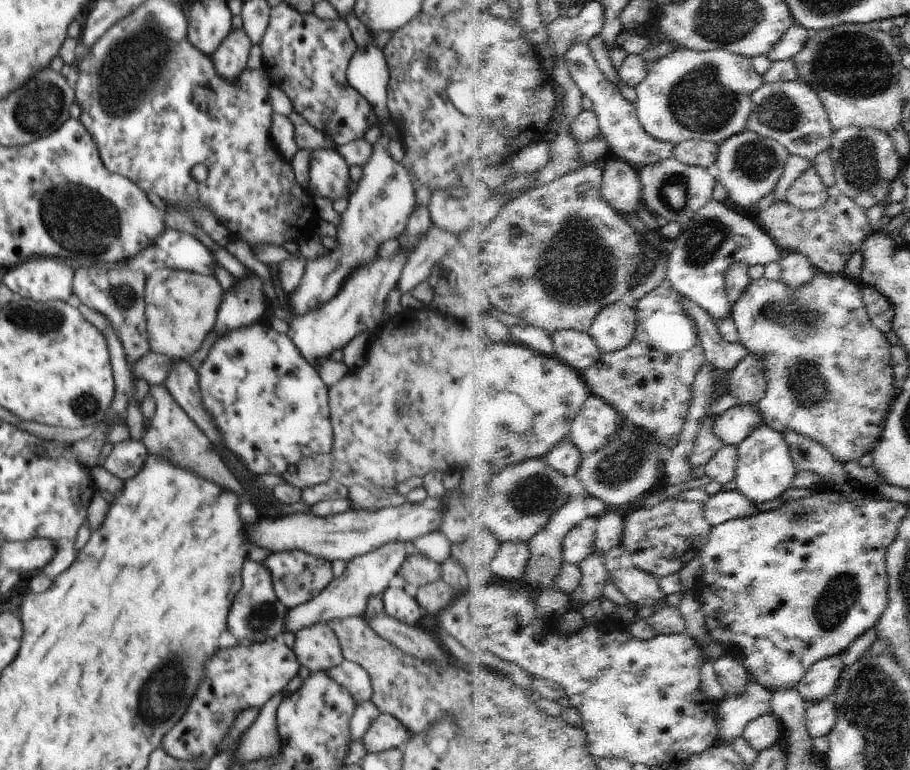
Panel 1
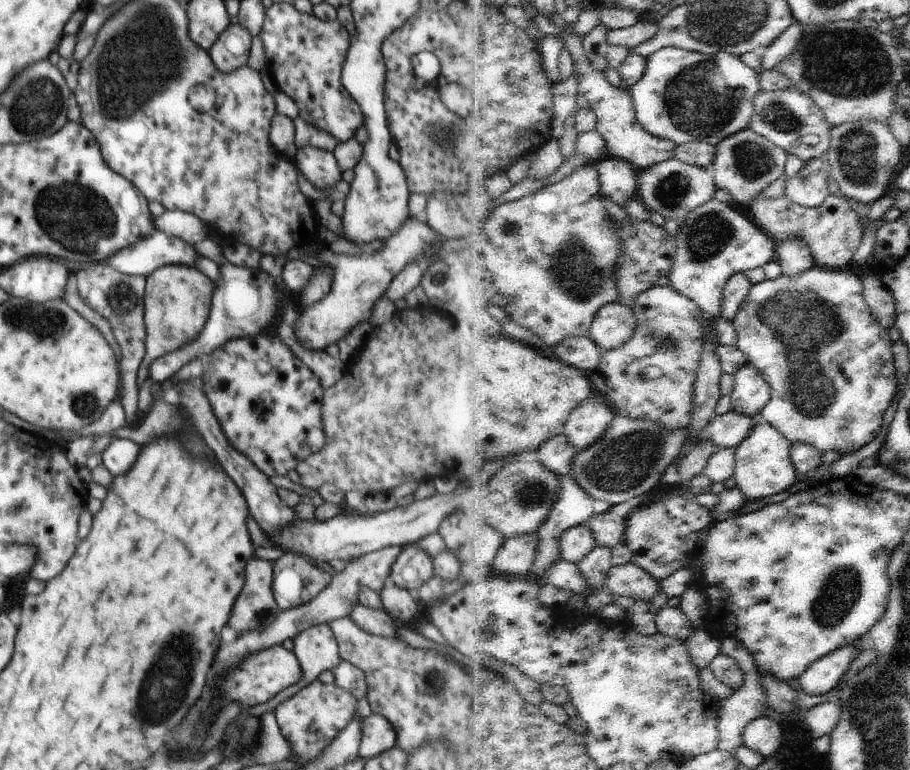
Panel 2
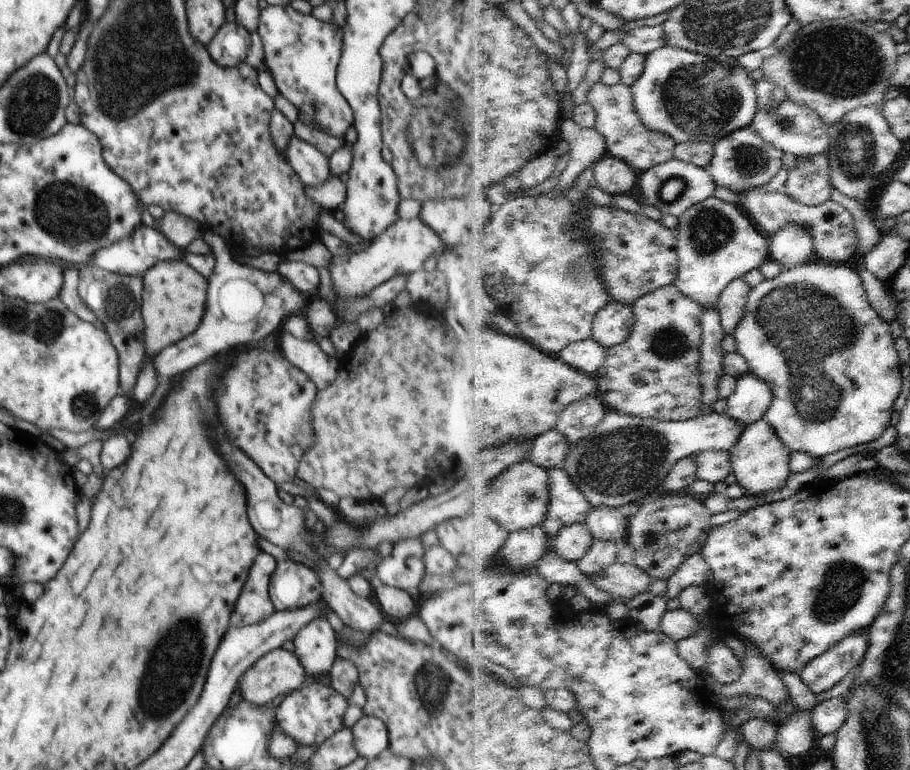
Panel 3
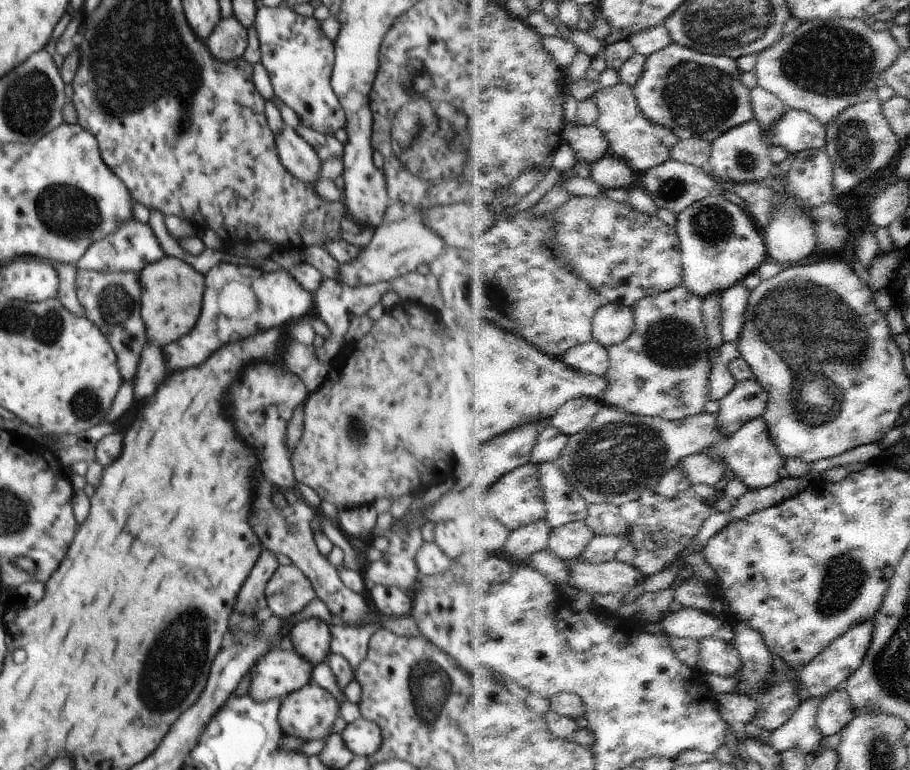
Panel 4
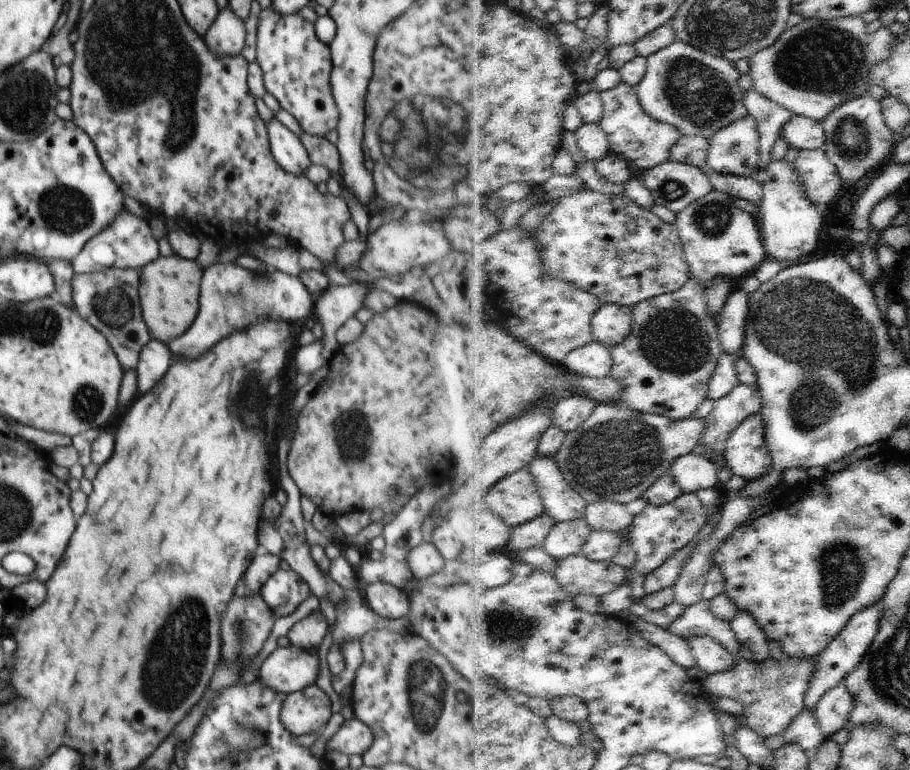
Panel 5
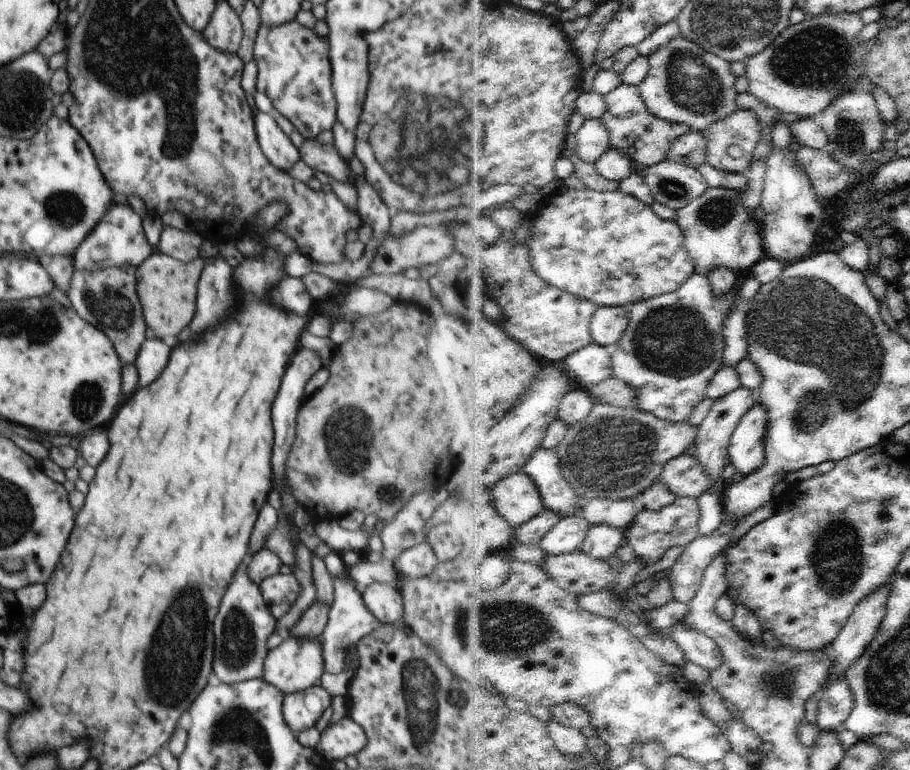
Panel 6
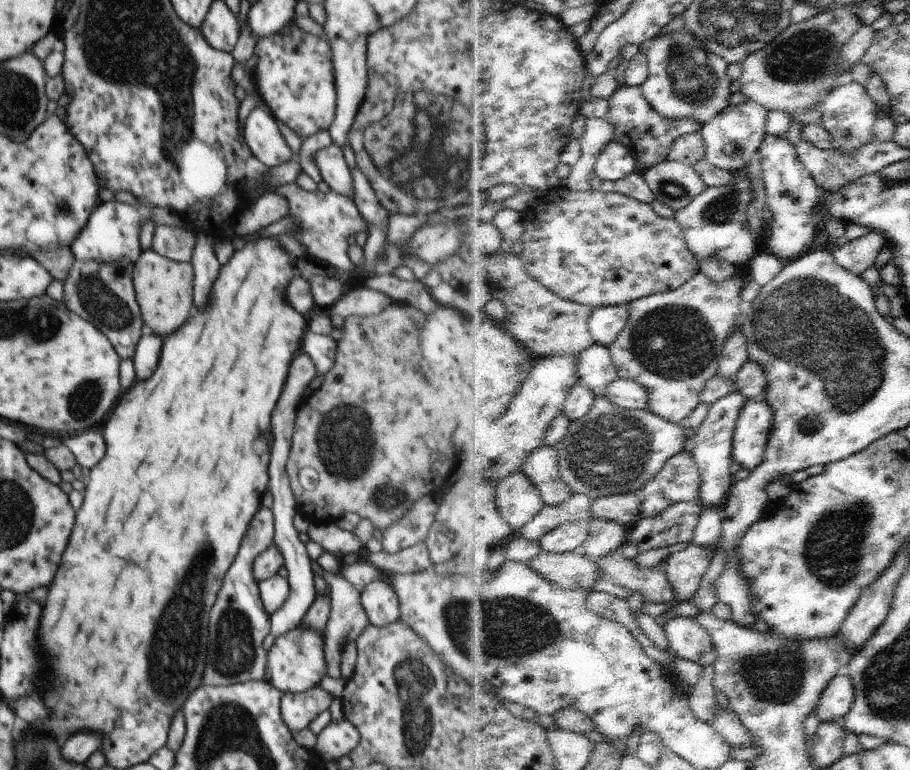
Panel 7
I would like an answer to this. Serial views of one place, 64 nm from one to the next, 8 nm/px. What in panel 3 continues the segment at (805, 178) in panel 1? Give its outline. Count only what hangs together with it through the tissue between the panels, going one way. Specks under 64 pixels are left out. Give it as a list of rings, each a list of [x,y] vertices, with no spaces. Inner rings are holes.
[[[828,154],[805,156],[782,188],[792,198],[811,207],[828,202],[834,194],[832,158]]]

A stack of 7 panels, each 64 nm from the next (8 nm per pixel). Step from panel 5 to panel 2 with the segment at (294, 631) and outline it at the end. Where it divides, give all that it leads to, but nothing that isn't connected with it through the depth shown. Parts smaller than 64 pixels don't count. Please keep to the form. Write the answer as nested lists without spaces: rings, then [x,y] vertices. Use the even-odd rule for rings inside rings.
[[[328,623],[317,624],[303,630],[300,632],[300,634],[297,634],[293,638],[293,643],[293,652],[296,655],[300,666],[302,667],[302,678],[300,678],[296,684],[292,684],[292,686],[284,688],[282,692],[278,692],[278,694],[276,694],[274,698],[268,700],[268,702],[246,709],[246,714],[254,716],[254,718],[260,717],[262,714],[264,714],[264,712],[268,711],[272,711],[275,714],[275,709],[280,703],[286,701],[288,698],[296,694],[296,692],[314,682],[314,680],[316,680],[316,678],[318,678],[322,672],[333,671],[342,662],[342,658],[340,658],[340,654],[338,652],[336,637],[334,636],[330,626],[328,626]]]

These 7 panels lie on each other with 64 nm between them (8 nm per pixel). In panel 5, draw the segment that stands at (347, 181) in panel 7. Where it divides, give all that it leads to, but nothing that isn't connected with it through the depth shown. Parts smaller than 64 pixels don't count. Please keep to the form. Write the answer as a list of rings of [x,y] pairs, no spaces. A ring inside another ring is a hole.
[[[303,132],[300,136],[312,165],[320,164],[332,172],[341,172],[341,156],[336,148],[336,144],[332,144],[326,137],[316,136],[316,134],[308,134]]]

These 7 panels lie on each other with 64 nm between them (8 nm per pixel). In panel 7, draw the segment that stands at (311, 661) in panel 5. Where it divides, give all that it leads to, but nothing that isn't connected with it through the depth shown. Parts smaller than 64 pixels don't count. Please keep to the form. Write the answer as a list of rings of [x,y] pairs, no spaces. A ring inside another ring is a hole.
[[[298,626],[284,636],[277,636],[276,642],[267,652],[266,672],[265,681],[282,693],[300,694],[318,686],[327,674],[323,633]]]

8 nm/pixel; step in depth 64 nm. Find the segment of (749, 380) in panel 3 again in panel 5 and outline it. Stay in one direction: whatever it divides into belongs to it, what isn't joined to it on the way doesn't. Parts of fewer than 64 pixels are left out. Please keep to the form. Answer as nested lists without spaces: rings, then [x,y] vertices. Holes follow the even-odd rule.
[[[740,384],[728,396],[715,401],[714,410],[708,416],[706,436],[702,445],[725,456],[726,445],[732,435],[750,416],[764,410],[764,394],[760,386]]]

